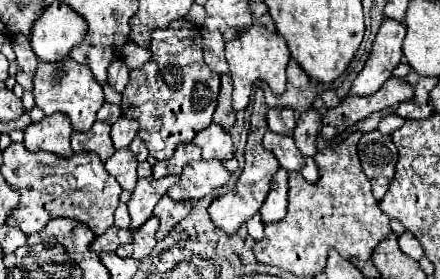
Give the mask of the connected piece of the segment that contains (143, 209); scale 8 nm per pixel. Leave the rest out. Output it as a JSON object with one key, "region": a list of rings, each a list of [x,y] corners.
{"region":[[[165,176],[161,180],[155,178],[139,178],[137,186],[131,194],[131,200],[127,202],[129,214],[131,214],[131,230],[137,230],[141,224],[145,224],[153,216],[153,208],[157,200],[175,184],[179,182],[179,176]]]}

